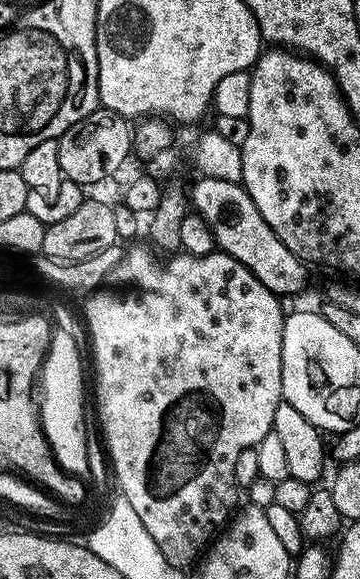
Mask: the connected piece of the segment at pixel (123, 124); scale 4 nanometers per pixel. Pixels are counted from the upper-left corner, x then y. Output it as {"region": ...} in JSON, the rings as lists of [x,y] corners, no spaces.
{"region":[[[99,107],[66,131],[58,143],[63,176],[80,186],[89,187],[116,174],[127,157],[129,159],[133,148],[132,127],[127,118]]]}

